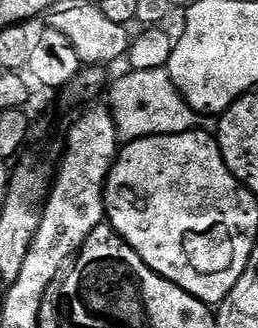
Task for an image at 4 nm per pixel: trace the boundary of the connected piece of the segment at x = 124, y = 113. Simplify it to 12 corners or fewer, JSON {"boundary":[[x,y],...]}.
{"boundary":[[126,70],[107,106],[122,144],[217,130],[168,70]]}

